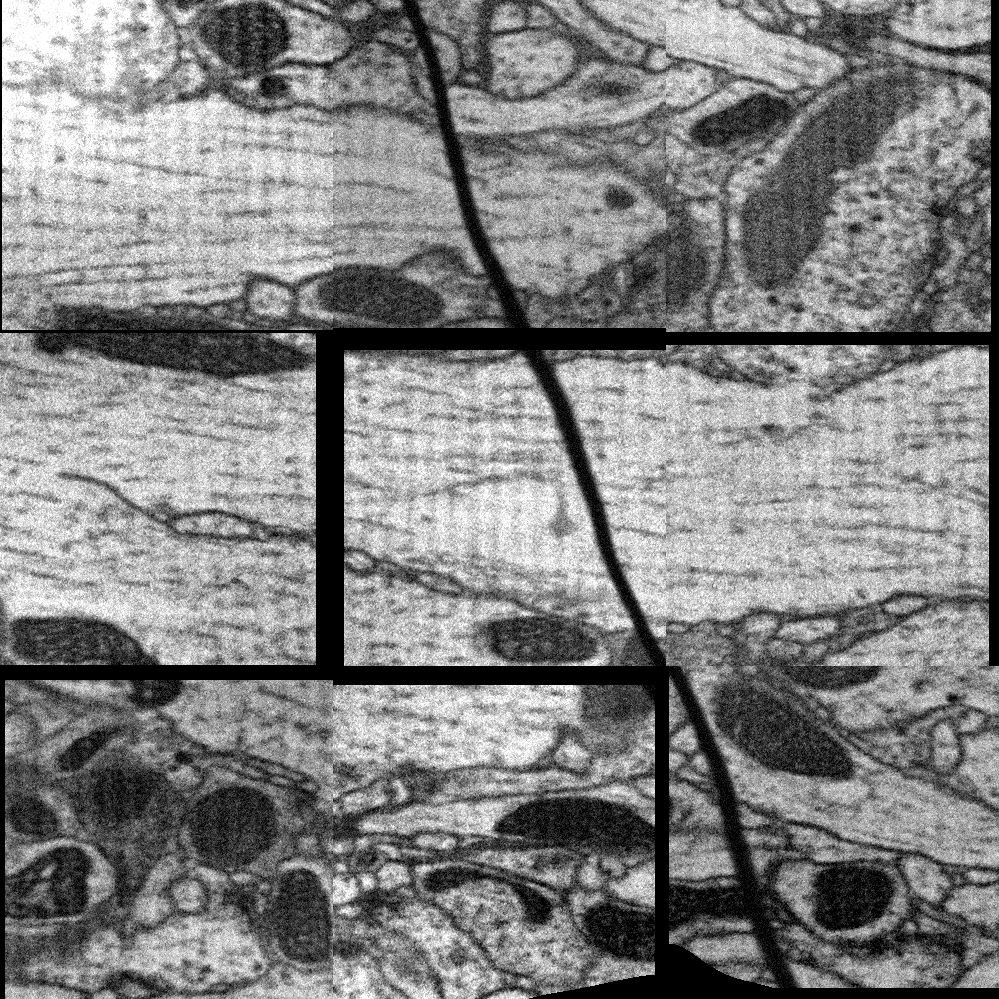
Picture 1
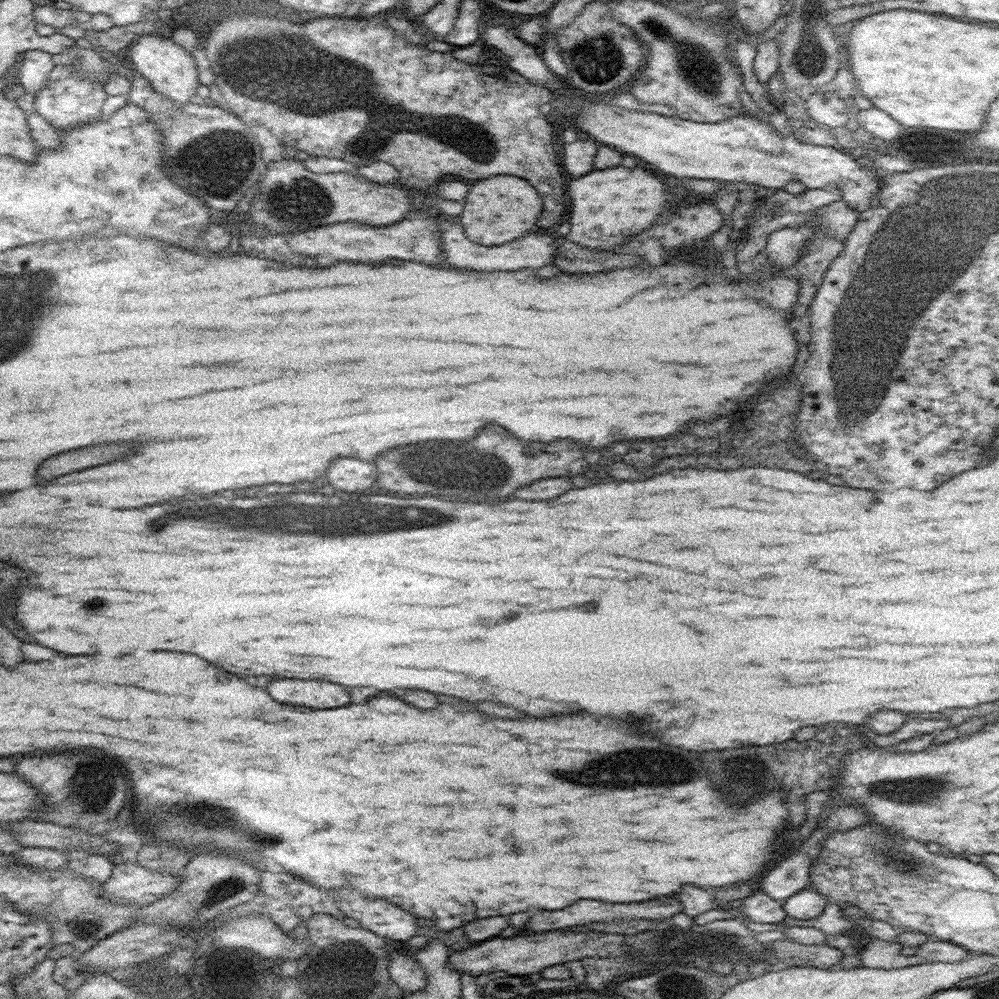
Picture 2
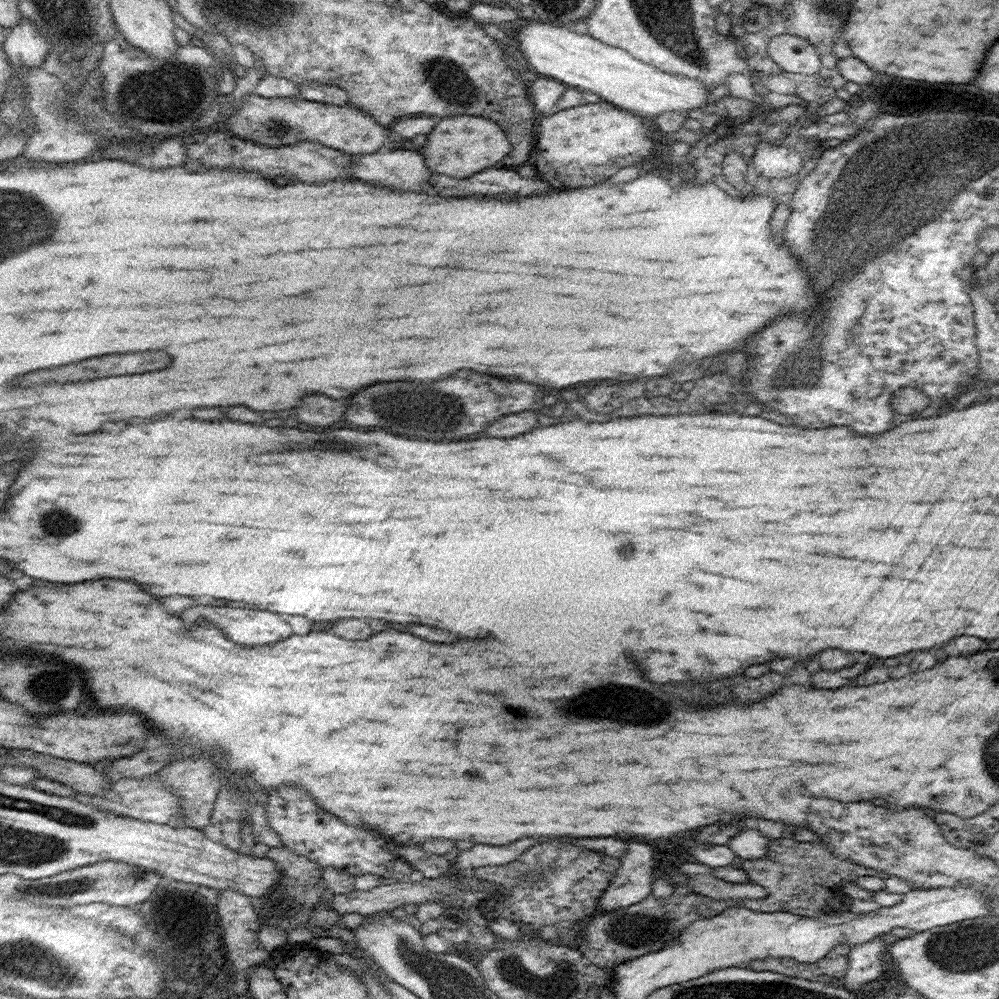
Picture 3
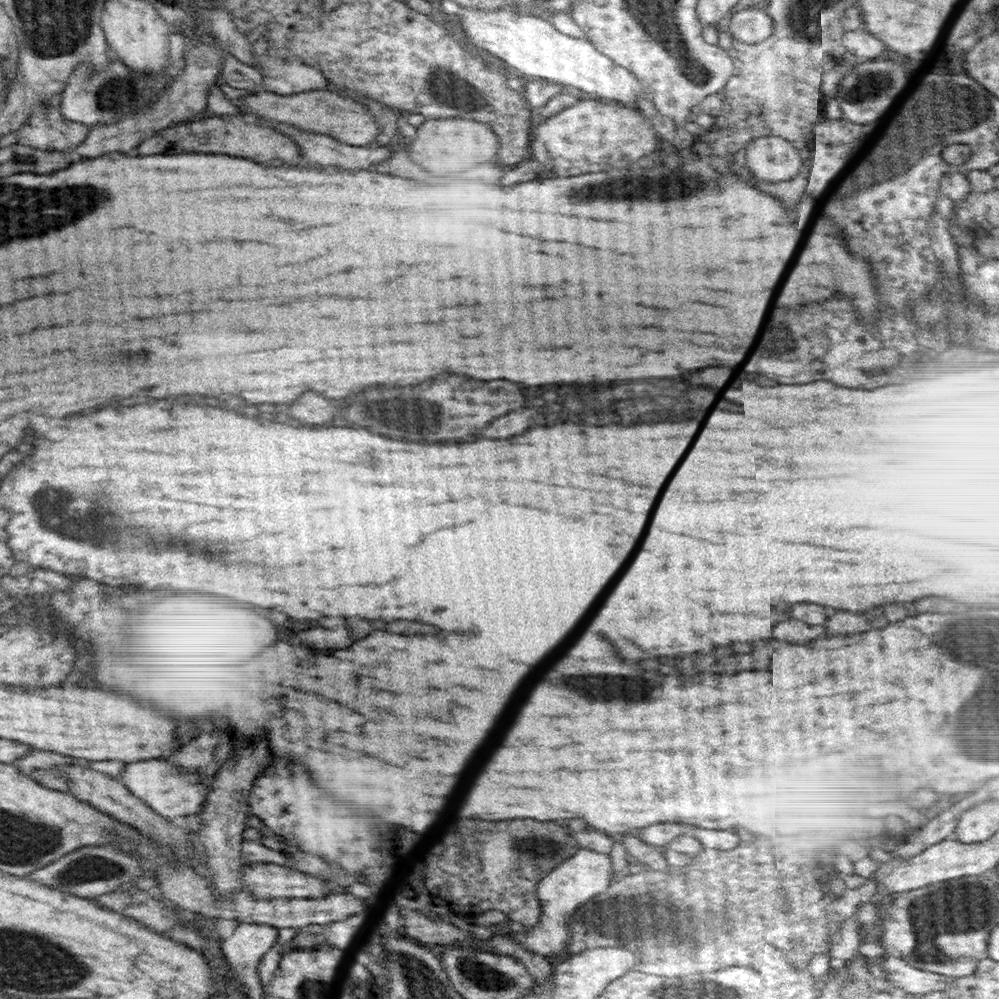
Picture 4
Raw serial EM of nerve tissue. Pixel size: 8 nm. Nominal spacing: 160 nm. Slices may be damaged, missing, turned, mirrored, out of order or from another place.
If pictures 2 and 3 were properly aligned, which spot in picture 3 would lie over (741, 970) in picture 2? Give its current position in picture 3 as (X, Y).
(683, 913)

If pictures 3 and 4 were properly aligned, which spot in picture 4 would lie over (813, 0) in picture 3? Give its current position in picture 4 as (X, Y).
(810, 9)

